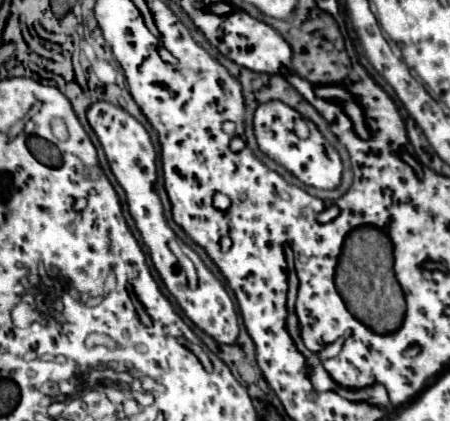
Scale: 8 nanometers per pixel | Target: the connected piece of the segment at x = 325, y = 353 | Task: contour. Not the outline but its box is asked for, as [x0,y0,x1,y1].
[321,336,347,366]

